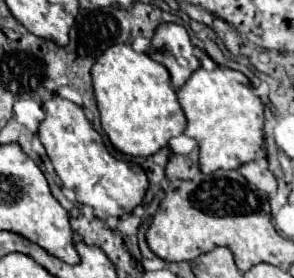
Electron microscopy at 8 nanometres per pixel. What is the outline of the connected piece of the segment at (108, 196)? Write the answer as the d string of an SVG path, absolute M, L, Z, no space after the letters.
M54 96L52 100L44 102L44 112L46 120L38 128L38 136L48 152L48 158L52 160L58 178L66 188L74 190L80 204L92 206L100 220L110 216L120 218L142 204L150 184L148 174L138 164L116 160L106 150L102 136L88 122L82 106L64 100L62 96Z

